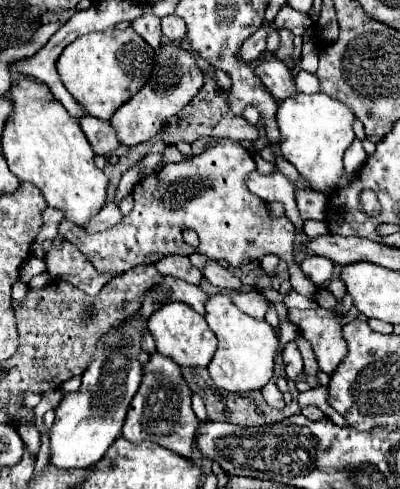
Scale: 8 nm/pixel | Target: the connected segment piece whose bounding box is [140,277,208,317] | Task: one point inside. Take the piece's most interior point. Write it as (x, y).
(171, 289)

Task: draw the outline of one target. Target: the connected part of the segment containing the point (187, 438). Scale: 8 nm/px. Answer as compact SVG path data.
M152 353L150 361L144 363L144 381L140 383L140 393L136 393L130 403L122 435L132 443L152 441L182 457L190 457L198 423L200 421L192 411L192 391L180 373L180 367L172 359Z

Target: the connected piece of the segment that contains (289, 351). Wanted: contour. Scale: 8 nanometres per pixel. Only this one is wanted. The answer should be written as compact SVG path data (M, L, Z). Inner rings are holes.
M290 341L284 345L284 351L282 351L282 359L284 359L284 367L286 367L286 377L288 379L296 379L300 373L302 373L302 357L300 357L300 351L296 349L296 343Z

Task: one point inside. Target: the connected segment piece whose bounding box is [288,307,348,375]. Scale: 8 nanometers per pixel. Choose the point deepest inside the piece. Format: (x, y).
(322, 328)

